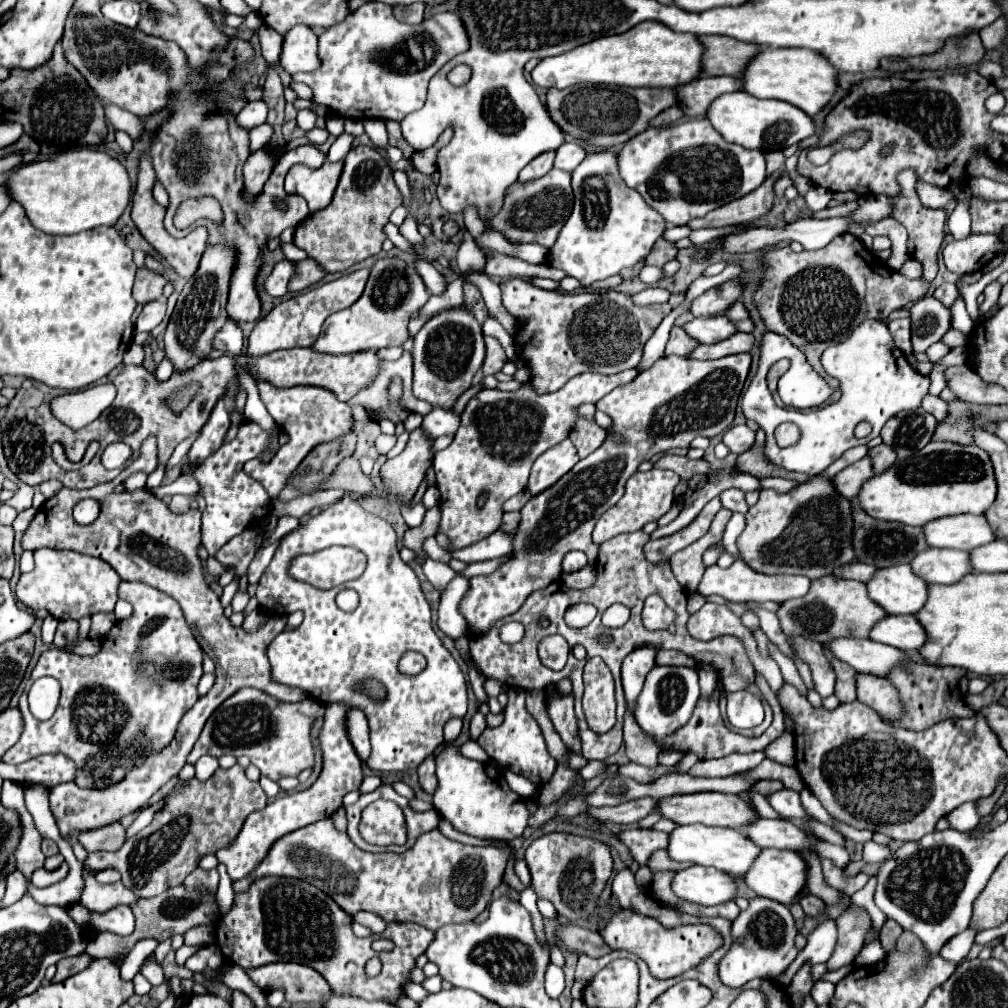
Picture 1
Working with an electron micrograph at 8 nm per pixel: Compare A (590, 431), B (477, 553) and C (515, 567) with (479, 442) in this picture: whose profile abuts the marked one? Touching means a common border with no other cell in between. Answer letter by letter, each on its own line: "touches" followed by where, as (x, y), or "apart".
A: touches (571, 428)
B: touches (466, 545)
C: touches (617, 387)

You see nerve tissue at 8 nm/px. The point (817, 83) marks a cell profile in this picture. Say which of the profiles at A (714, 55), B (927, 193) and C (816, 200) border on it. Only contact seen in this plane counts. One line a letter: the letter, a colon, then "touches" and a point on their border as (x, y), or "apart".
A: touches (748, 60)
B: apart
C: apart

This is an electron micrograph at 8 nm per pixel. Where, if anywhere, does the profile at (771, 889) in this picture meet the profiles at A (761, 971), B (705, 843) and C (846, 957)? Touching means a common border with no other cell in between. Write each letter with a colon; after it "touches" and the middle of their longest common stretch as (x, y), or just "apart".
A: touches (773, 899)
B: touches (752, 862)
C: apart

